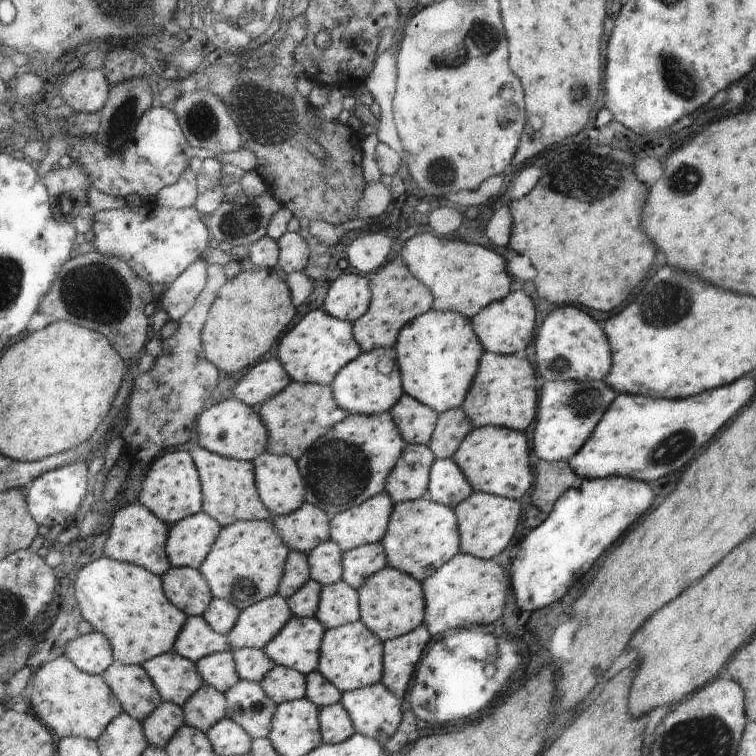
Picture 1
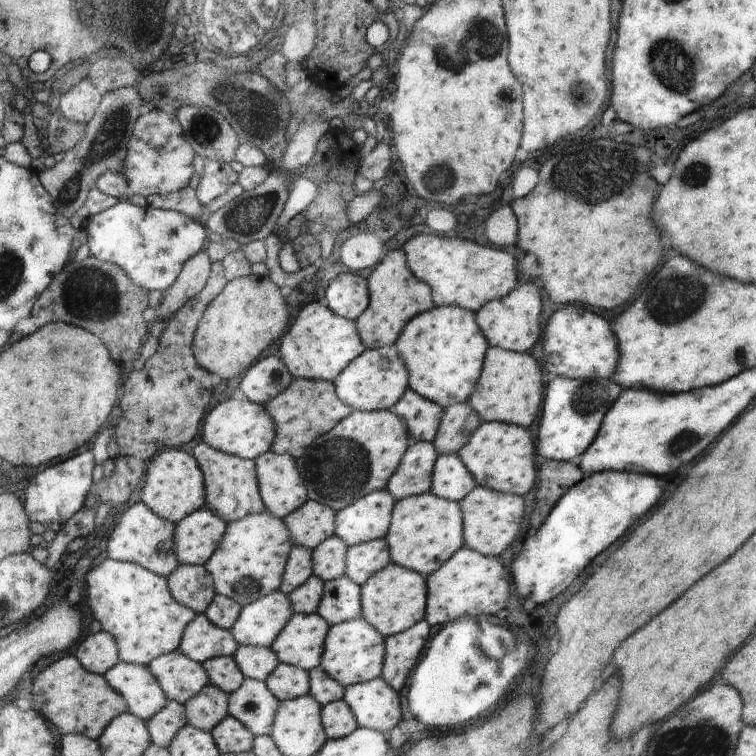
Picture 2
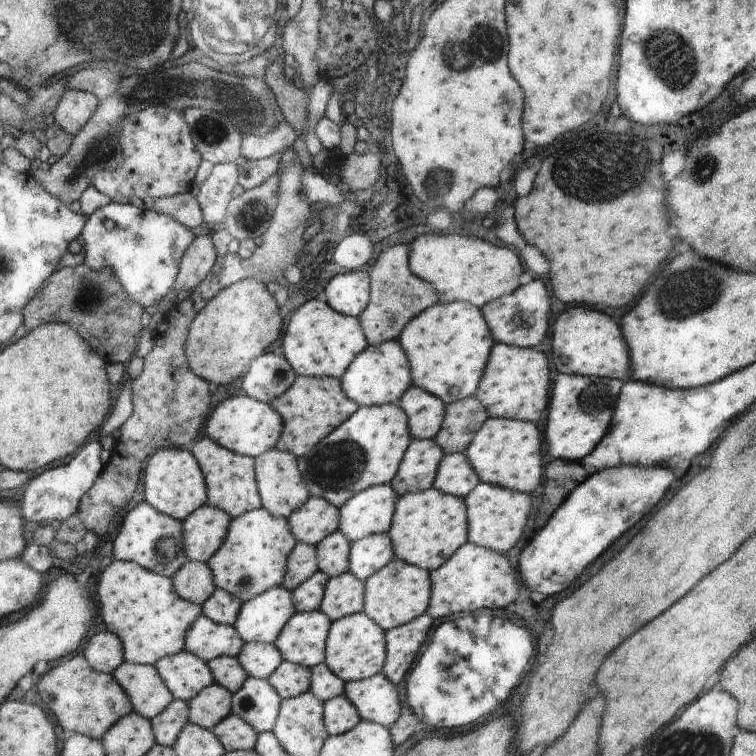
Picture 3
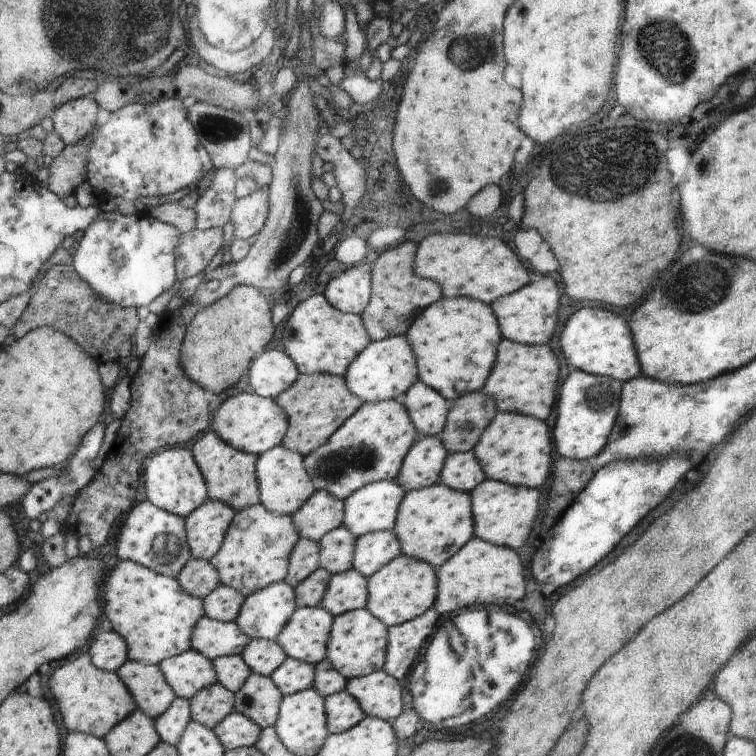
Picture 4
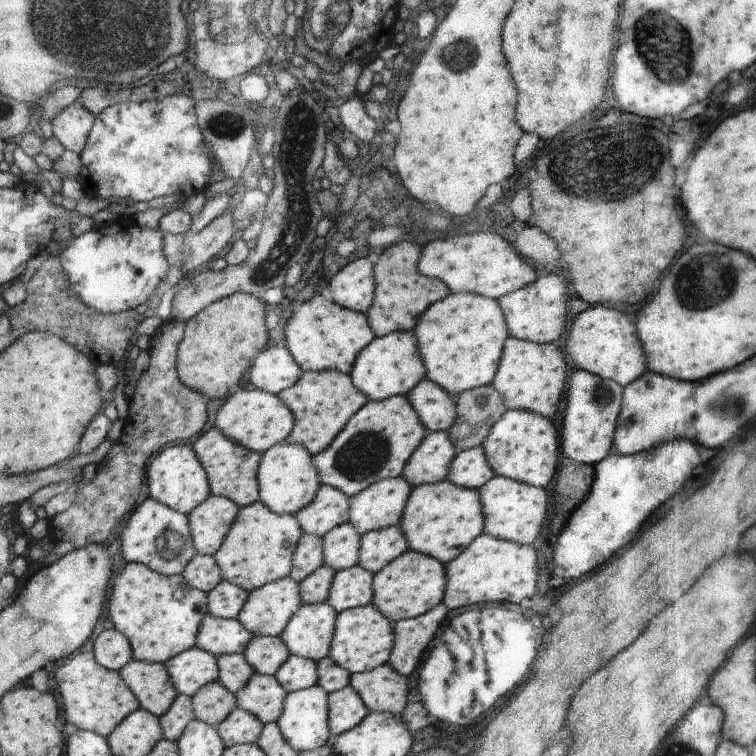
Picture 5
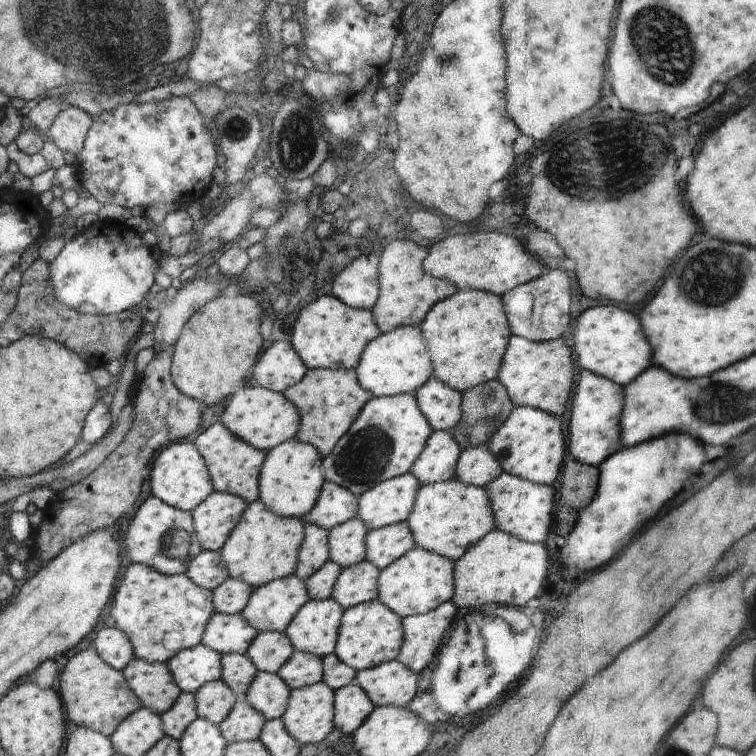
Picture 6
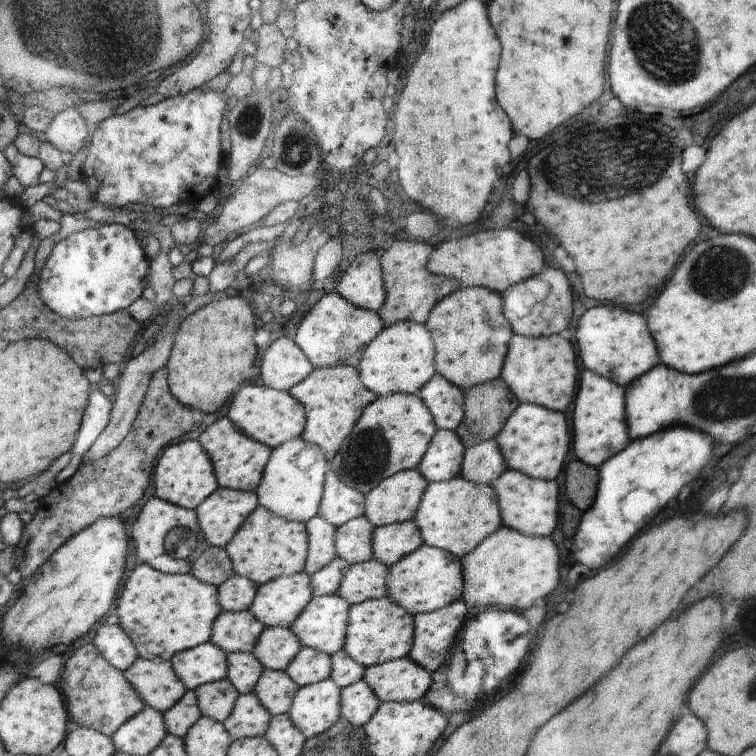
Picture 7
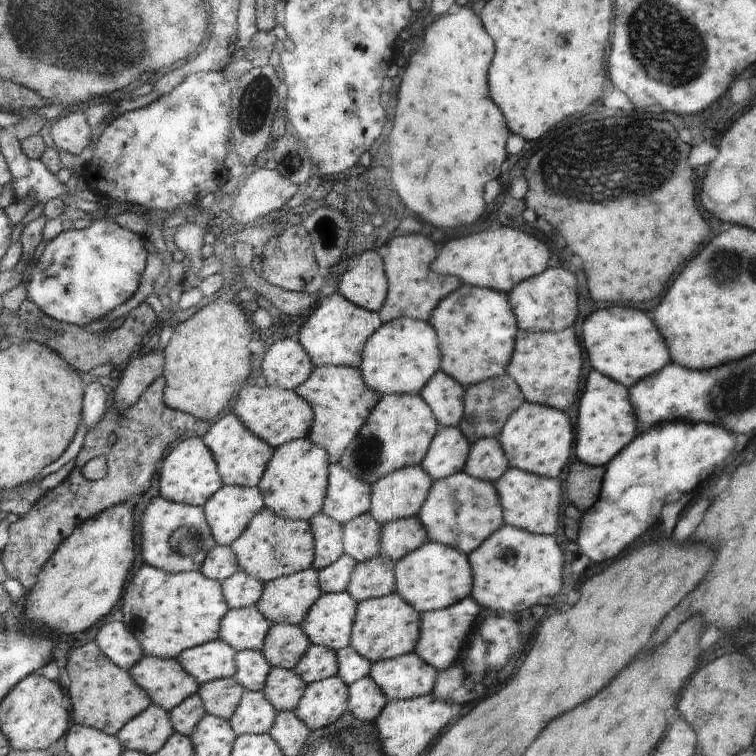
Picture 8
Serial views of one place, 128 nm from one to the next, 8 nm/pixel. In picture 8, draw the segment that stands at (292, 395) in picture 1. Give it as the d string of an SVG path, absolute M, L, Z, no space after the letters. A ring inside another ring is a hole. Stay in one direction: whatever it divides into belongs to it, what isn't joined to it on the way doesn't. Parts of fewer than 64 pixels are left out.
M347 366L314 367L311 377L293 391L314 408L315 418L307 437L327 451L332 464L340 463L344 450L355 440L358 430L364 426L372 409L383 396L367 385L360 368Z

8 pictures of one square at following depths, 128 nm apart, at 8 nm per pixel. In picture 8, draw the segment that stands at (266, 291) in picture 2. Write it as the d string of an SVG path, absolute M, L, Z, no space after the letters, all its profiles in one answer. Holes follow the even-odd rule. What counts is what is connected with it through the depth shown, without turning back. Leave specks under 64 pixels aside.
M223 295L195 312L187 321L176 326L176 332L167 348L168 406L192 414L197 419L216 420L232 402L232 394L238 392L250 374L248 342L252 328L238 304L232 304L230 295Z

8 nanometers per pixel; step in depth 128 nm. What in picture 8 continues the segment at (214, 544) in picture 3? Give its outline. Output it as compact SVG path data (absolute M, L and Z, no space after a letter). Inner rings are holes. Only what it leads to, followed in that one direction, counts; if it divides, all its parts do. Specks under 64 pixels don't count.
M224 485L204 506L214 538L219 545L231 545L248 523L266 507L258 487Z

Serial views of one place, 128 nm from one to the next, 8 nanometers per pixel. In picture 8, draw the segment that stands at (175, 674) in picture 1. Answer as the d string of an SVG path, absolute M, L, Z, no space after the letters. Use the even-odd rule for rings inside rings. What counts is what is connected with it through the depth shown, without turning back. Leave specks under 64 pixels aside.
M221 638L180 654L182 666L200 680L200 684L234 677L236 651Z

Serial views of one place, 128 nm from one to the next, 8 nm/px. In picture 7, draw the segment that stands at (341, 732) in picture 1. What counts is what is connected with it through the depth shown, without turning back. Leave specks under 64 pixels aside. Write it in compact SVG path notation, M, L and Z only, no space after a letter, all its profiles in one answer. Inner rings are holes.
M355 682L343 688L340 718L344 718L356 728L364 727L381 704L375 691L367 682Z

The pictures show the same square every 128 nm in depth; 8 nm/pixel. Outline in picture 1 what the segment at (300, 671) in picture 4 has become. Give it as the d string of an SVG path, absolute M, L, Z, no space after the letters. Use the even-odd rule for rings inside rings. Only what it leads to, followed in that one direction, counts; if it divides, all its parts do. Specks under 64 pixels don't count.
M274 665L260 682L268 698L276 704L298 700L306 696L307 678L300 671Z

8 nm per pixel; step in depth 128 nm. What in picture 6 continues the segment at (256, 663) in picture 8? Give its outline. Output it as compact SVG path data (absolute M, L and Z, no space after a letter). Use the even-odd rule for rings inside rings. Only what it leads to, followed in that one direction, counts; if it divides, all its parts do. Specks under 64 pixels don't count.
M230 653L223 655L224 682L232 687L237 695L246 695L246 690L254 680L257 668L245 654Z

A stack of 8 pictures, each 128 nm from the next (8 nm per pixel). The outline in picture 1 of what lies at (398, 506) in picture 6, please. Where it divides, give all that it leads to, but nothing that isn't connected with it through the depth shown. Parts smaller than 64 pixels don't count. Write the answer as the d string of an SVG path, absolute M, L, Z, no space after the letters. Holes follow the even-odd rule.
M386 492L376 494L360 506L331 516L331 538L344 550L381 542L387 534L394 503Z

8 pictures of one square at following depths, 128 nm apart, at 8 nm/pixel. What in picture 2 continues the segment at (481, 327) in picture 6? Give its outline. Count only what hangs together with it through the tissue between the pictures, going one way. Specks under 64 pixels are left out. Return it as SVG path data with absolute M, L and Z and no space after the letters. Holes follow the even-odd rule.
M436 306L436 310L412 318L412 326L404 330L404 338L400 338L396 346L400 346L397 348L400 358L407 366L408 389L444 409L455 403L469 402L489 349L482 330L476 324L476 314L458 306Z

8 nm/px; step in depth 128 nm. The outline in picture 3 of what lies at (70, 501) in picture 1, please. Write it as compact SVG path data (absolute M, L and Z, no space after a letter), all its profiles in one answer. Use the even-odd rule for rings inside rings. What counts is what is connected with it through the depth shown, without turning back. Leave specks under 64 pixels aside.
M97 436L69 463L46 470L36 478L34 477L24 495L23 514L26 520L32 520L39 523L51 523L60 520L60 522L63 523L71 516L77 515L80 512L80 506L82 506L82 499L94 484L96 484L96 481L100 478L102 471L105 469L104 464L102 464L102 452L104 452L102 449L102 441L99 439L99 436Z

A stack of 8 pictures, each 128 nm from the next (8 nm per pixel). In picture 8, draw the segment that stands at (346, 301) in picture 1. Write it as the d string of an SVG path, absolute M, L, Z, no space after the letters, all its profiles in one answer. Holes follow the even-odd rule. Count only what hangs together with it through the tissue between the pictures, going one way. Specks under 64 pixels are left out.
M368 251L357 258L355 264L347 266L337 292L356 306L378 313L387 302L388 287L382 258Z

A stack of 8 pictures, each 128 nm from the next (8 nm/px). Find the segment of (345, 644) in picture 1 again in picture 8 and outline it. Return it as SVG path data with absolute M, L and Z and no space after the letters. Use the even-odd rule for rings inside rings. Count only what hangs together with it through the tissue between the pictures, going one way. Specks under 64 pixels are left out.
M396 592L387 597L360 601L355 613L354 629L351 631L351 647L368 662L402 657L416 649L422 633L422 614L410 606Z

